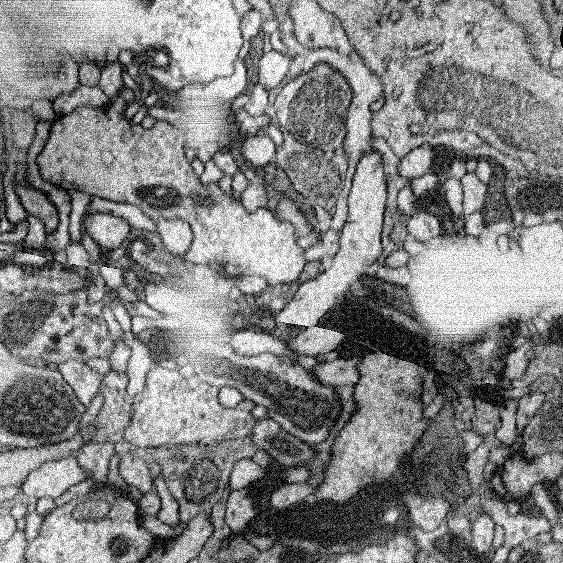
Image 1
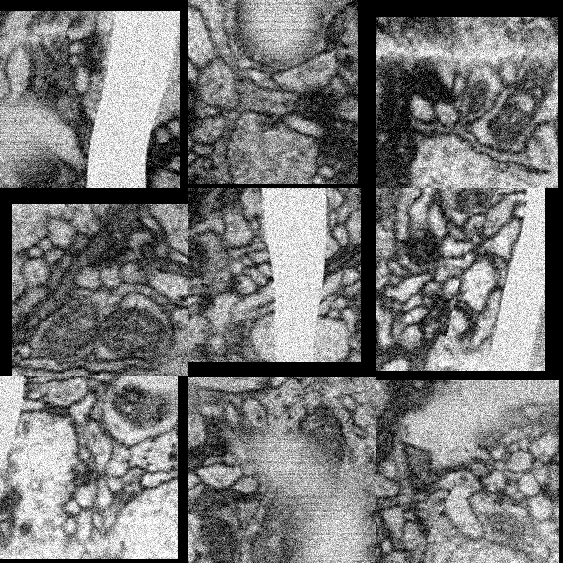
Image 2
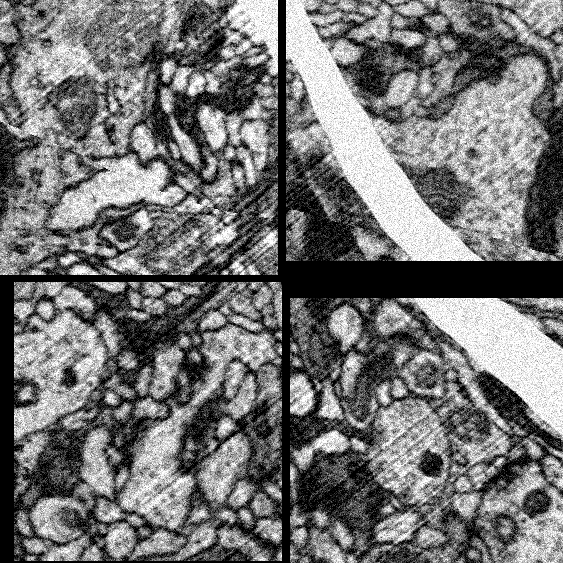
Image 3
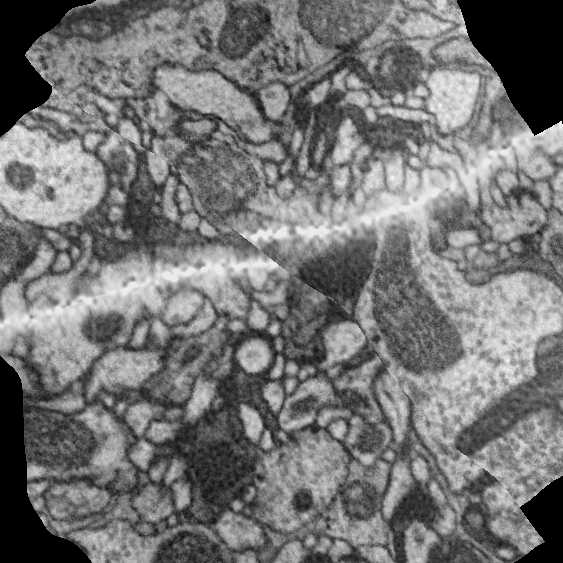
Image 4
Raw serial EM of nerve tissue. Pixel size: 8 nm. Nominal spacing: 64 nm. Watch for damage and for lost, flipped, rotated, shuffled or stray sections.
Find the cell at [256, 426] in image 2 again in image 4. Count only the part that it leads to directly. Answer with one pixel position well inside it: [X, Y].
[274, 97]

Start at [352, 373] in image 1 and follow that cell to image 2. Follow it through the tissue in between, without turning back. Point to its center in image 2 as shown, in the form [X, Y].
[544, 150]

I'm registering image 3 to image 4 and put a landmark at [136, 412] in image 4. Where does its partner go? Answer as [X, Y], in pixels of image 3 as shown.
[256, 500]

